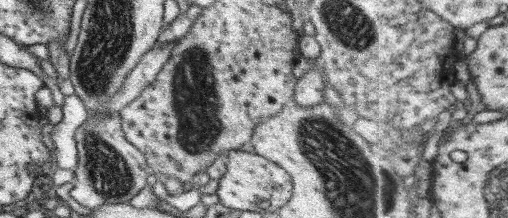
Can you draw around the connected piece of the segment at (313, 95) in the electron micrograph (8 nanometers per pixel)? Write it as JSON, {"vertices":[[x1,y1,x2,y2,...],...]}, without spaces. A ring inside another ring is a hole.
{"vertices":[[308,58,307,60,310,70,304,71,304,74,296,79,293,88,292,100,301,107,314,106,322,103,324,99,322,98,322,91,325,82,322,80,319,62,314,58]]}

